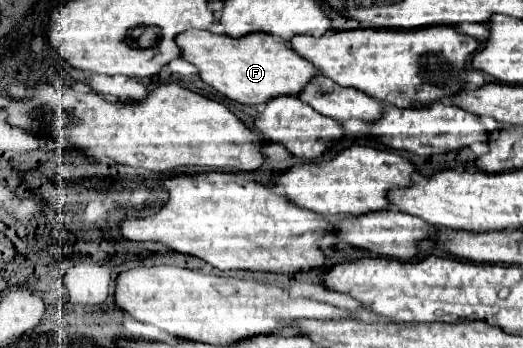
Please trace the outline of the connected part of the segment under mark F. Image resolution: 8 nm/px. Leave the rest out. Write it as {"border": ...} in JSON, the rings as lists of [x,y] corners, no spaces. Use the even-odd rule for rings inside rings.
{"border":[[[193,29],[177,41],[181,43],[181,51],[185,51],[183,59],[199,69],[199,75],[207,85],[243,105],[263,105],[279,95],[299,95],[305,85],[321,73],[313,63],[297,55],[285,41],[279,41],[273,35],[247,35],[245,39],[233,39]]]}

